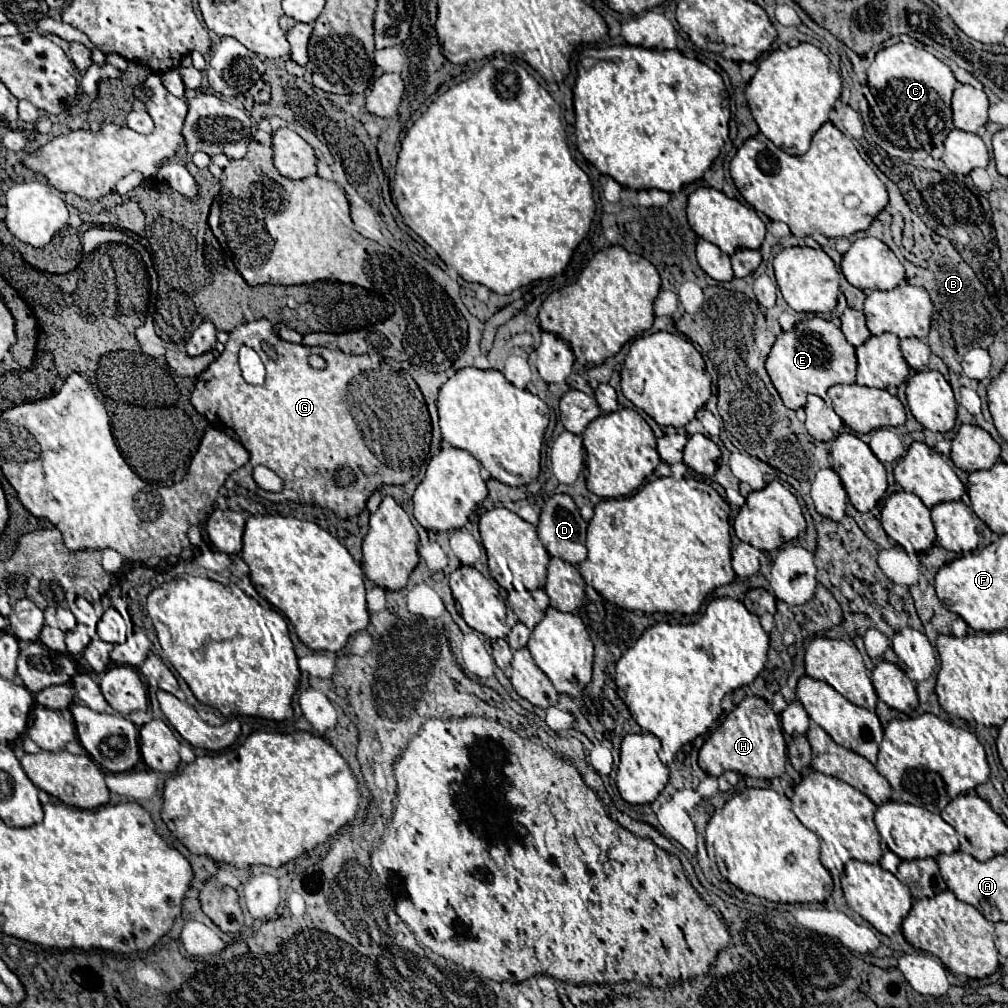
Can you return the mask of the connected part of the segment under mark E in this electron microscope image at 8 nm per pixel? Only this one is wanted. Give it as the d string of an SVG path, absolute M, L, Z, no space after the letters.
M821 317L799 321L791 331L783 331L765 361L765 369L771 383L779 391L783 403L789 409L801 409L809 393L825 397L827 389L837 383L855 383L857 359L855 347L845 339L843 331Z

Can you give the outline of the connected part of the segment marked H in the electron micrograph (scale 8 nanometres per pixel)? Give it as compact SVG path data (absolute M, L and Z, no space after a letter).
M755 695L745 697L711 733L711 737L703 743L699 751L699 767L713 777L723 775L725 771L735 771L741 775L773 779L785 773L785 761L787 747L779 719L769 707L769 703Z

